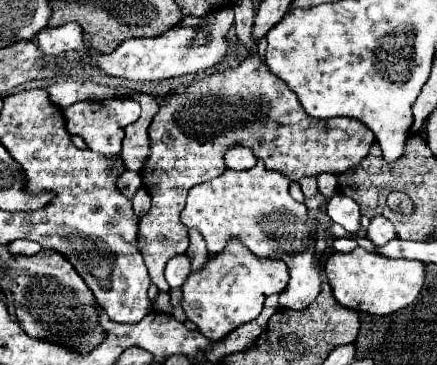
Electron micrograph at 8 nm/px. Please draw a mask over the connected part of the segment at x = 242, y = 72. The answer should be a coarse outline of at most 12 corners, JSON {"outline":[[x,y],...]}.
{"outline":[[265,67],[167,95],[149,127],[139,221],[151,281],[189,247],[191,187],[233,143],[291,181],[367,155],[357,119],[315,119]]}

